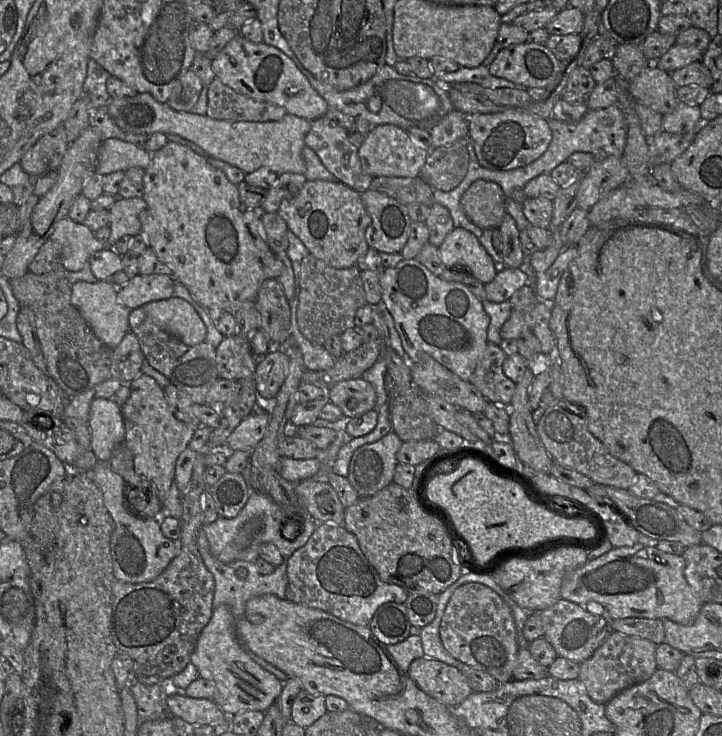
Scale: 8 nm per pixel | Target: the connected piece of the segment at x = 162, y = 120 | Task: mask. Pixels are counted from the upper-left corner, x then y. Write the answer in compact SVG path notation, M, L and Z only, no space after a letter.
M149 93L111 98L107 110L117 126L126 132L176 134L195 143L211 157L235 166L246 174L260 168L268 168L278 175L305 174L306 171L302 150L306 146L305 137L311 128L311 121L292 114L287 113L282 120L271 122L218 120L206 115L176 111L166 103L158 102Z

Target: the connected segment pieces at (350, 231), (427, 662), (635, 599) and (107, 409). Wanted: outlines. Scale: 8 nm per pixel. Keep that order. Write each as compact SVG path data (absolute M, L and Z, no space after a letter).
M307 180L295 197L282 200L278 214L309 253L331 267L342 269L356 266L370 248L365 231L371 218L361 193L339 181Z
M434 658L413 660L407 674L422 691L448 707L461 704L473 692L459 669Z
M635 544L613 548L567 574L560 596L593 612L601 606L612 620L670 619L681 625L691 625L704 603L688 584L684 576L685 567L686 561L682 555L668 554L657 547Z
M96 398L91 403L87 423L91 450L98 461L108 461L114 449L124 442L121 407L114 399Z

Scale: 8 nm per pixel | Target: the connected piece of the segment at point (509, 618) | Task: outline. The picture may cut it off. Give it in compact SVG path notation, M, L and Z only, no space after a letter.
M476 582L458 587L447 603L439 636L445 650L461 663L487 672L499 684L513 679L519 651L516 626L511 609L491 588Z

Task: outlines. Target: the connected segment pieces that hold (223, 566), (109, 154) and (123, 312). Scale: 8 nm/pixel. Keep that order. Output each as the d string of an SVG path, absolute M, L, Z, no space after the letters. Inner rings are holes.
M203 529L199 530L197 536L199 553L203 559L204 565L213 575L215 582L213 609L220 605L226 605L229 607L230 611L235 617L235 620L238 620L243 616L245 612L247 601L253 597L261 596L264 594L273 594L279 597L280 599L286 599L286 593L288 589L286 562L275 567L273 573L263 575L259 572L254 562L245 560L235 560L228 563L224 563L218 560L215 556L212 555L210 551L209 542ZM238 568L241 568L241 570L246 570L247 575L244 579L241 579L236 575L236 570Z
M108 138L98 149L96 172L107 175L115 171L125 172L132 167L145 170L151 162L151 155L144 148L127 141Z
M78 281L71 286L71 303L76 307L95 336L114 350L128 331L129 309L117 296L117 287L109 281Z

